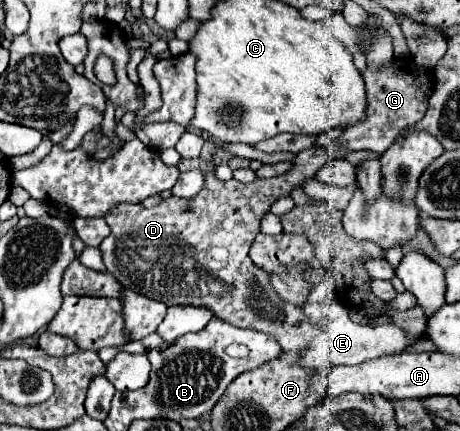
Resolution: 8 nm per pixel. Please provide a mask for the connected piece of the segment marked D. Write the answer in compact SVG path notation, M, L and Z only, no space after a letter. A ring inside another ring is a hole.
M311 147L311 149L305 149L295 155L295 161L293 161L293 167L289 173L271 177L271 179L255 179L253 183L245 185L235 179L219 181L215 177L215 165L201 157L181 159L177 163L177 169L181 173L191 171L191 169L203 171L203 175L205 175L203 189L193 199L169 197L151 209L145 209L141 205L131 205L131 203L117 205L105 217L107 225L111 227L111 235L107 239L103 239L103 243L99 247L103 253L103 263L107 267L107 273L111 273L123 287L127 287L139 295L147 295L149 299L159 299L165 305L209 307L215 313L215 317L225 319L227 323L231 323L235 327L255 329L255 331L263 331L263 333L277 337L277 341L281 343L281 347L285 351L303 351L303 347L307 347L307 343L315 335L319 335L319 331L323 331L325 323L313 323L303 315L301 307L283 303L275 295L267 273L263 269L255 267L253 261L249 259L249 247L251 247L255 235L259 233L261 217L265 213L269 213L273 201L277 201L279 197L291 195L291 191L295 187L303 187L311 177L315 177L319 167L323 167L327 161L329 161L327 149Z

